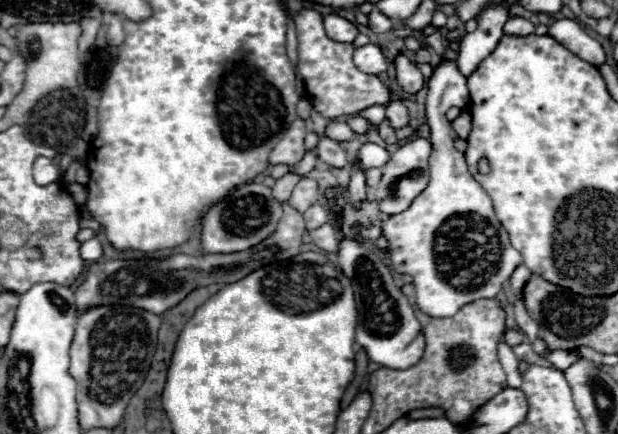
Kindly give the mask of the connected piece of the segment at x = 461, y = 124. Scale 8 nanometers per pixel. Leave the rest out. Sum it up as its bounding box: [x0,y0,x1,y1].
[452,110,472,139]

